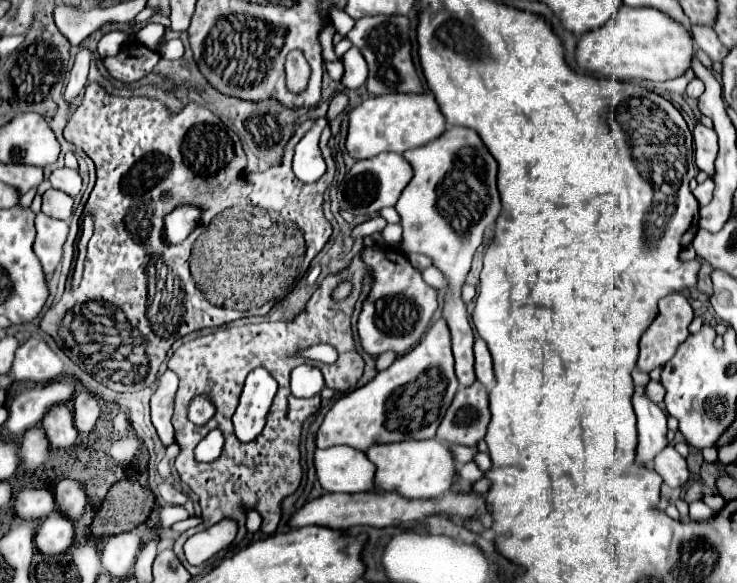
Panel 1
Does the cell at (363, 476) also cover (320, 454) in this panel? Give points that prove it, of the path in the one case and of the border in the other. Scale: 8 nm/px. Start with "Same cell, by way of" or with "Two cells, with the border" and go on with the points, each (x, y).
Same cell, by way of (341, 479)

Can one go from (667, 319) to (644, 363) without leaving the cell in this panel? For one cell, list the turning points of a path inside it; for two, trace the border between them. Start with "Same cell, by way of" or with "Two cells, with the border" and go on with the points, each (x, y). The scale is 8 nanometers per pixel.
Same cell, by way of (647, 364)

